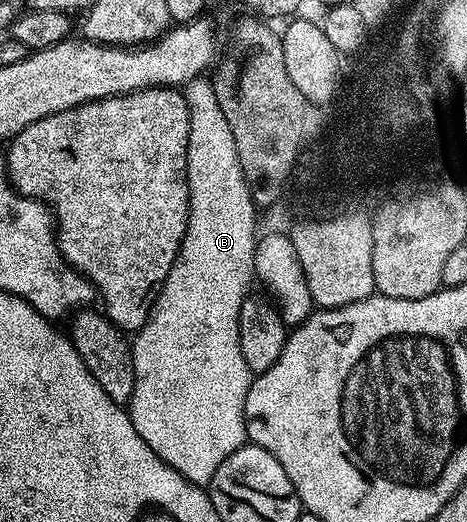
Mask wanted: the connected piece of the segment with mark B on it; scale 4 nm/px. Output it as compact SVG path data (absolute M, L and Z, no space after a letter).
M204 76L195 77L182 90L185 103L189 107L189 147L187 148L187 186L189 187L189 215L187 216L187 230L183 245L179 249L177 259L161 287L155 300L155 307L151 310L151 317L134 334L131 341L131 354L135 368L135 386L129 402L129 412L133 427L137 427L137 435L149 443L149 447L169 467L176 469L186 481L191 481L200 487L210 486L213 475L233 451L237 451L247 441L247 428L243 412L245 411L245 395L249 391L253 380L253 372L242 361L241 343L239 342L239 312L244 298L248 296L247 284L252 283L255 271L254 257L257 242L257 206L250 195L245 175L242 174L240 160L237 157L236 144L232 132L229 131L228 120L217 103L217 94L210 80Z

